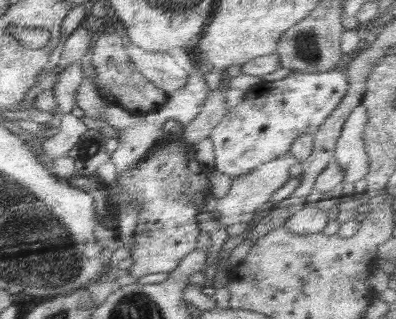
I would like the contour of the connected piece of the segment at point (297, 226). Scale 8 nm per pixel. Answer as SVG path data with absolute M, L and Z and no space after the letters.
M306 203L299 211L296 211L284 223L289 231L310 236L319 233L329 222L329 212L319 209L317 203Z

